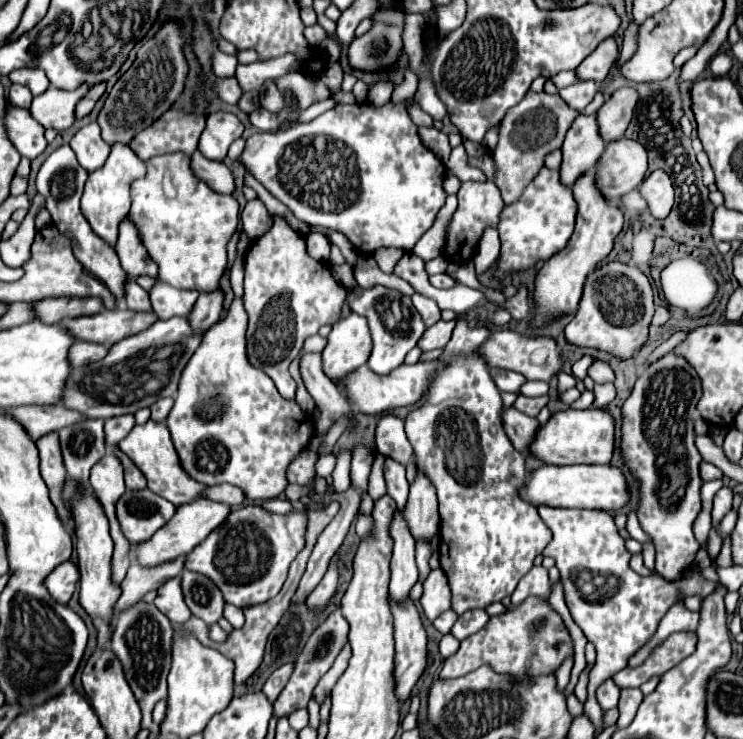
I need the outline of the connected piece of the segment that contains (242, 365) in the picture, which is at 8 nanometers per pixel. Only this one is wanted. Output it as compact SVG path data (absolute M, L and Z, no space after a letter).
M236 297L226 315L204 333L200 347L182 371L176 403L166 417L166 425L170 429L180 463L192 479L206 485L230 483L240 487L246 499L266 501L276 499L288 487L288 465L304 449L308 449L314 437L314 417L304 411L296 399L282 399L272 379L252 367L252 363L246 359L246 323L248 315L242 307L242 297Z

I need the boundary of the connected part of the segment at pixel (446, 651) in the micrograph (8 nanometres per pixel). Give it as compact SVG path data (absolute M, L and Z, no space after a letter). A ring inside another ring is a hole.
M448 633L444 635L439 642L438 651L442 658L446 659L458 651L458 645L460 645L460 641L458 641L458 639L454 639L452 634ZM450 643L452 643L452 647L450 647Z

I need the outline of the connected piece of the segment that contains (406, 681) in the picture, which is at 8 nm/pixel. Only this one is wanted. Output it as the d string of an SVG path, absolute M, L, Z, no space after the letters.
M390 601L394 615L394 693L400 705L410 699L410 693L426 669L426 631L412 601L398 607Z

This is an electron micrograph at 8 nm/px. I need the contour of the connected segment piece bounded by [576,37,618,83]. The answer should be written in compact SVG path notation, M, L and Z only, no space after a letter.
M604 39L600 43L598 49L594 49L576 69L580 79L592 79L596 83L602 83L610 71L610 67L614 65L614 61L618 59L618 43L616 39Z

